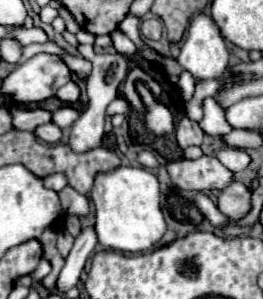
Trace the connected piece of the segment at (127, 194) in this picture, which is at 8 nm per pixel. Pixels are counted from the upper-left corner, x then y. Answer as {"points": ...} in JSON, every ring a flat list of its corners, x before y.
{"points":[[115,167,113,171,101,171,95,175,89,195,95,205,95,213,97,213,95,233,97,233,99,243,105,249,141,253,145,249,151,249,163,237,165,221,163,221,163,213,161,213,161,205,159,205,159,181,151,171,147,171,143,167]]}

